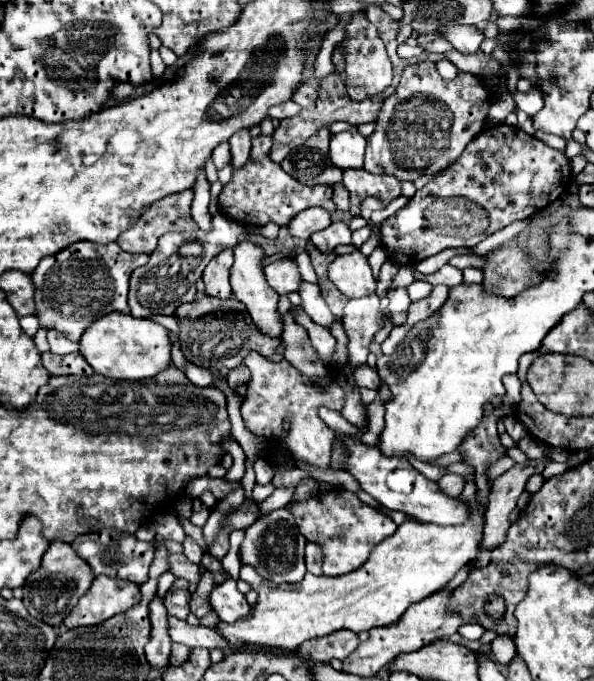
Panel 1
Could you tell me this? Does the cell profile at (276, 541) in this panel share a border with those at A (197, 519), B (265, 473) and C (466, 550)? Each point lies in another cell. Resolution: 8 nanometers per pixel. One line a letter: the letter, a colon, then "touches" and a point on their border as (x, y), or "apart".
A: apart
B: apart
C: touches (272, 581)

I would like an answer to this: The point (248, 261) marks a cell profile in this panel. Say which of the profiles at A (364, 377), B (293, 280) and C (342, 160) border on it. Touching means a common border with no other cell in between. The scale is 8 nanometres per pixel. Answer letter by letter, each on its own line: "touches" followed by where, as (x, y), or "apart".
A: apart
B: touches (268, 283)
C: apart

